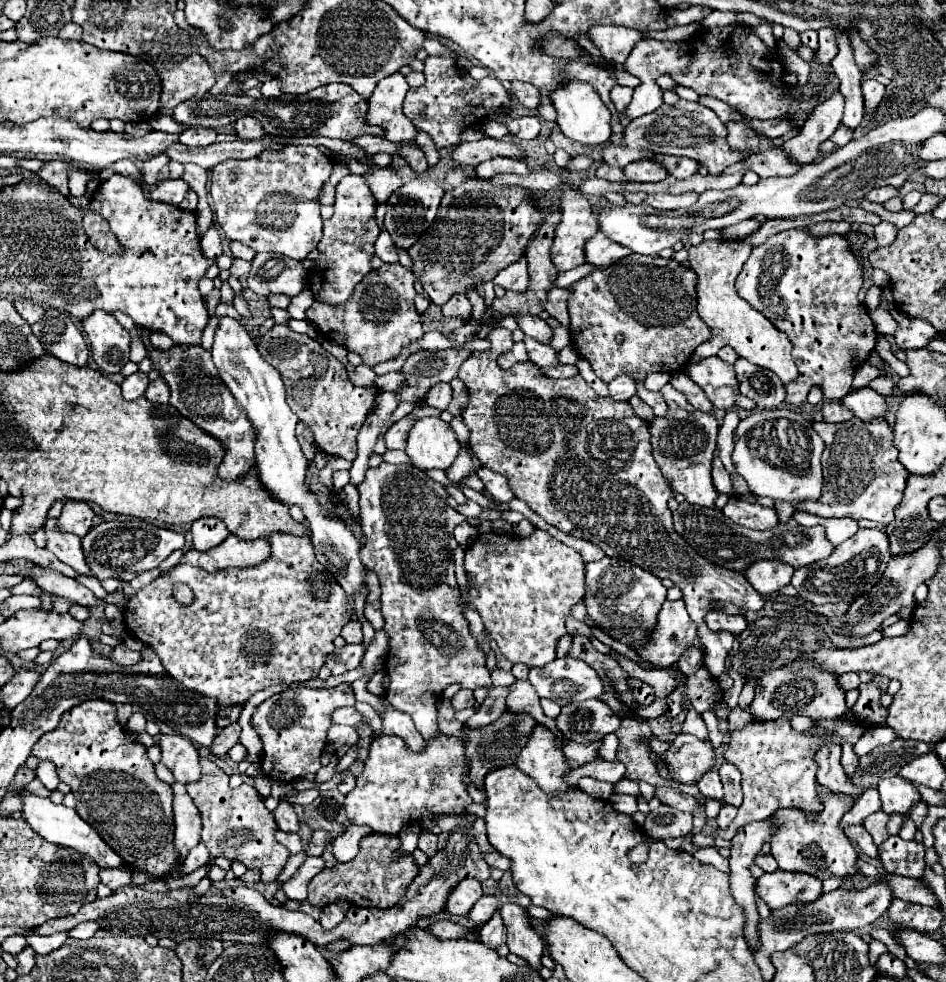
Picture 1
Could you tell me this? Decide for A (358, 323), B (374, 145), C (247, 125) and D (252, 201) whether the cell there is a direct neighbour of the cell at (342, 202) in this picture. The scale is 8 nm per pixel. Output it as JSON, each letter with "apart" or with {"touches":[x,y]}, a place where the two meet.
{"A":{"touches":[349,295]},"B":"apart","C":"apart","D":{"touches":[321,235]}}

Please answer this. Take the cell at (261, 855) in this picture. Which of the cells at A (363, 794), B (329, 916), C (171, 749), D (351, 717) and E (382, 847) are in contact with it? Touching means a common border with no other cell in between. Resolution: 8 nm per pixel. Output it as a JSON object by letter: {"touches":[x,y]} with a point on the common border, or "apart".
{"A":"apart","B":"apart","C":{"touches":[199,777]},"D":"apart","E":"apart"}

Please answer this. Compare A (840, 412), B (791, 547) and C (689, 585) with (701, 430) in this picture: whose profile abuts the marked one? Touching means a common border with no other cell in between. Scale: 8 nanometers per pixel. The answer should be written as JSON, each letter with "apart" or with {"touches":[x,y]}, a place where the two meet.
{"A":"apart","B":{"touches":[699,505]},"C":{"touches":[652,452]}}

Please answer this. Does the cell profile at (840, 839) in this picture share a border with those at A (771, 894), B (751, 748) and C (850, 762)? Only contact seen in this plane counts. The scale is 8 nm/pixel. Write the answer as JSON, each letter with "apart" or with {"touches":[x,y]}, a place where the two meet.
{"A":{"touches":[801,872]},"B":{"touches":[785,807]},"C":"apart"}

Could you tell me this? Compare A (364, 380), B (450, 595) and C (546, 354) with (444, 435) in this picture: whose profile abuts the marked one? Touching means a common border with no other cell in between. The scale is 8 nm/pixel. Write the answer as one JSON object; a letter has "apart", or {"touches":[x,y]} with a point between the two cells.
{"A":"apart","B":{"touches":[416,467]},"C":"apart"}

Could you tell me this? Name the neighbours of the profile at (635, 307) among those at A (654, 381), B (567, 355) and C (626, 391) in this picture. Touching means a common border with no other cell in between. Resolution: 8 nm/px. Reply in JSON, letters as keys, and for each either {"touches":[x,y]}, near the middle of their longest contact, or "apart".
{"A":{"touches":[655,371]},"B":{"touches":[576,348]},"C":{"touches":[621,374]}}

